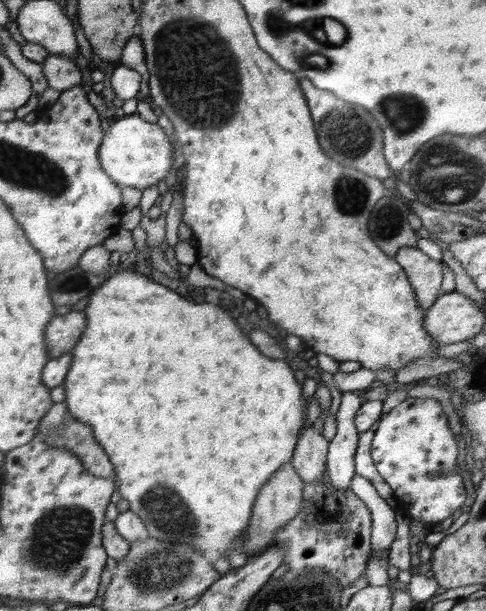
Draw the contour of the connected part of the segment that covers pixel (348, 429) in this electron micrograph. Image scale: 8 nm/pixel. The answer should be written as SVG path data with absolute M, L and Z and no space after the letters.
M342 392L336 414L336 434L328 442L326 466L329 469L329 482L339 492L350 490L351 480L356 474L354 456L360 434L355 428L355 412L359 411L362 403L357 393Z

